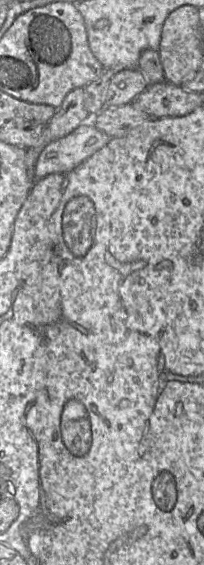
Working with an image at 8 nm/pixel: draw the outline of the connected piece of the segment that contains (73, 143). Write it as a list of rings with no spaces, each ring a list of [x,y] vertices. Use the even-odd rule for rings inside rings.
[[[90,121],[83,123],[70,134],[45,146],[36,161],[33,175],[36,179],[40,179],[53,173],[69,172],[104,147],[111,138],[105,132],[97,129]]]

